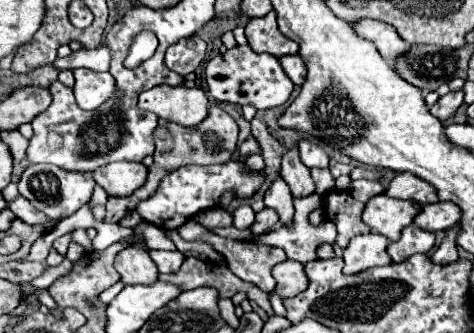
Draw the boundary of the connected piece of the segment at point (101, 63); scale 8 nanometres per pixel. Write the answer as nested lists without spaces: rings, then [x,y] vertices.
[[[102,44],[102,46],[94,48],[94,50],[72,52],[68,58],[56,58],[56,62],[52,66],[56,70],[88,68],[88,70],[96,70],[96,72],[106,72],[108,62],[110,62],[110,54],[108,54],[108,48]]]

